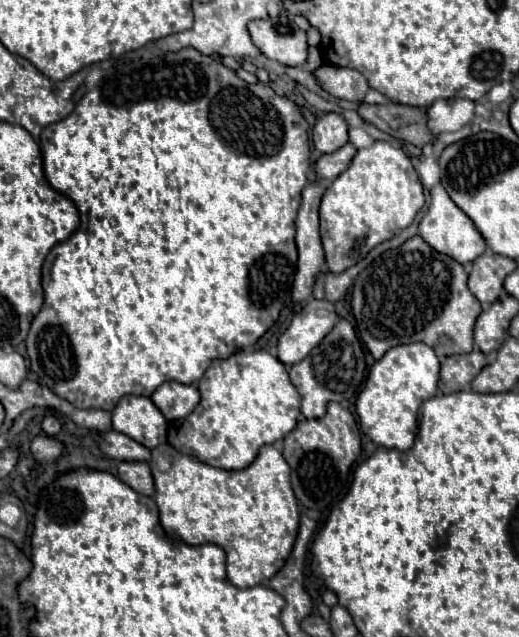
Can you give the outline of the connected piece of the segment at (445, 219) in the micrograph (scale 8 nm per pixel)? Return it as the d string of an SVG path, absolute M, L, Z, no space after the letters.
M435 185L431 189L431 205L427 215L421 219L419 223L419 235L439 253L449 255L451 259L455 259L461 265L469 265L473 263L479 255L483 255L483 251L487 249L487 243L483 239L483 235L477 231L475 223L451 201L451 197L447 195L447 191L441 185Z

